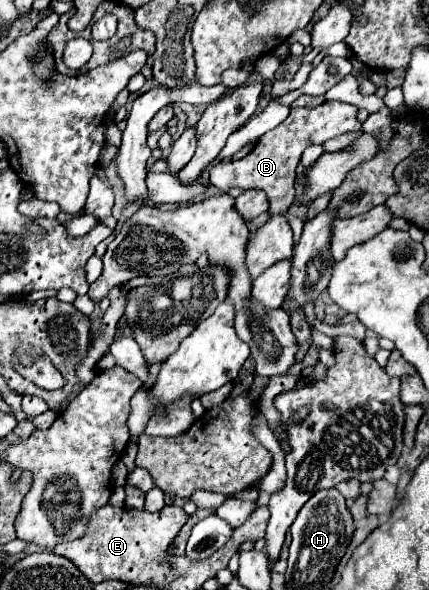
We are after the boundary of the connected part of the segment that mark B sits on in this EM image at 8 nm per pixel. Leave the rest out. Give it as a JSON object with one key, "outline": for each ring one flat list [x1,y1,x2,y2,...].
{"outline":[[324,101,322,105,314,109,306,107,292,107,290,115,284,123,280,123,276,129,268,131,258,139,254,149,238,159,228,163,218,163,210,167,210,185,218,187,220,191,228,191,232,187,240,189,262,189,268,195,270,201,270,213,284,213,292,201,294,201,294,171,300,163,300,155,308,145,314,143,326,143,328,139,334,139,348,131,360,131,362,125,356,119,358,109,348,103,340,101]]}

